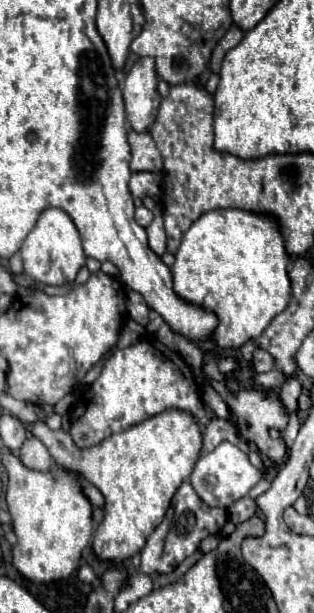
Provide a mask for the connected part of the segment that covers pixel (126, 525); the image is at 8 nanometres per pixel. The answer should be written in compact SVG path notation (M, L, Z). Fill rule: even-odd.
M164 411L90 449L78 449L68 433L52 431L46 423L24 423L24 427L46 445L58 467L78 473L104 495L104 519L94 531L92 549L98 559L112 563L140 553L146 537L166 515L172 495L190 477L202 447L200 425L186 411Z

